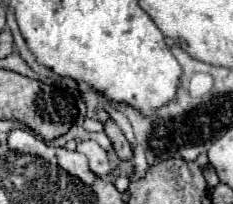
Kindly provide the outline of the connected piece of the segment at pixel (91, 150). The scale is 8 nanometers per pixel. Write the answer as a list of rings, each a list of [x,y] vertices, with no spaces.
[[[93,140],[89,142],[79,142],[77,150],[81,154],[85,154],[89,158],[89,168],[97,174],[97,176],[109,176],[111,168],[109,168],[109,160],[107,160],[107,152]]]

